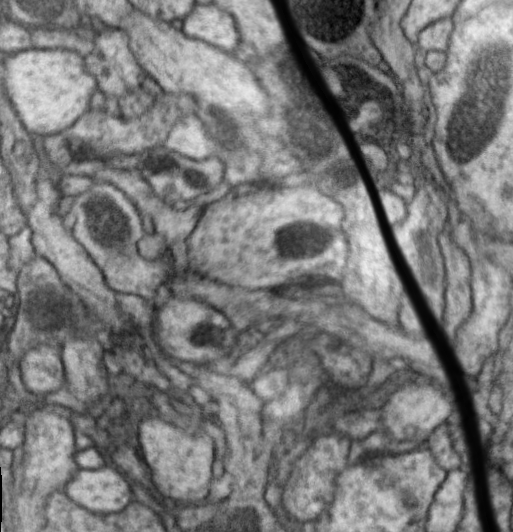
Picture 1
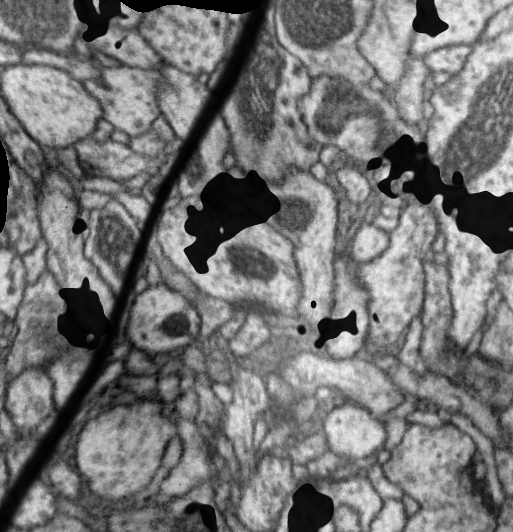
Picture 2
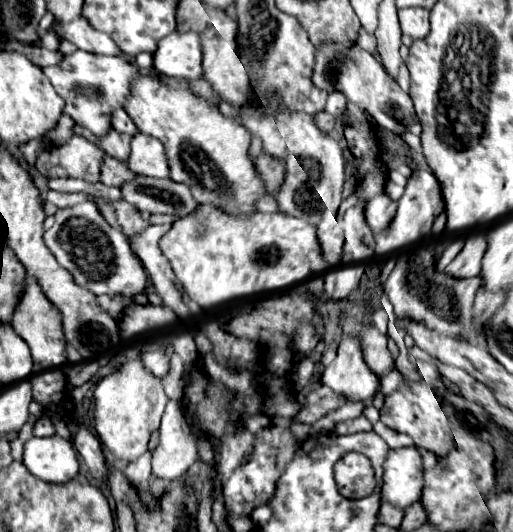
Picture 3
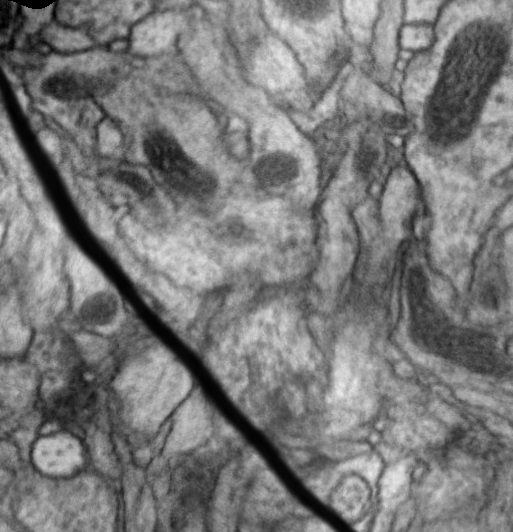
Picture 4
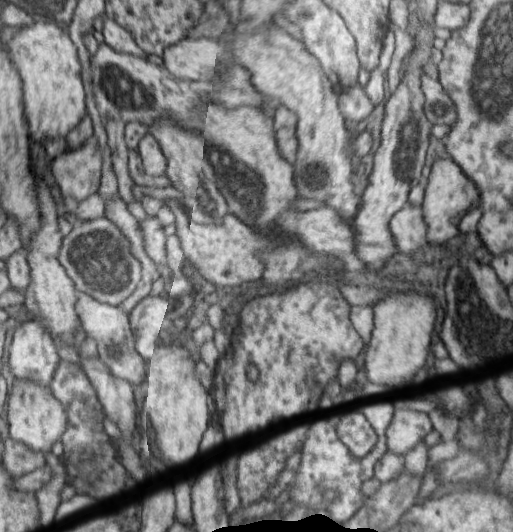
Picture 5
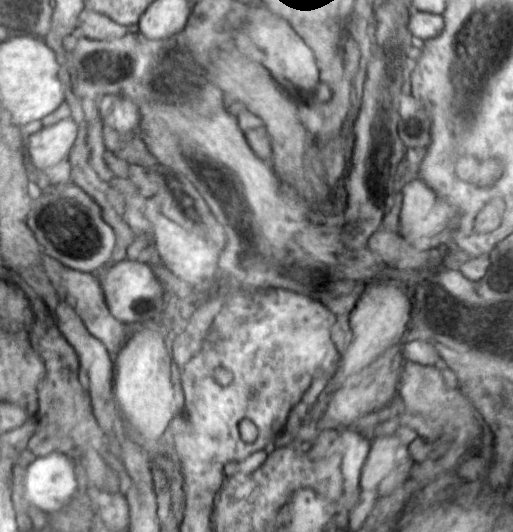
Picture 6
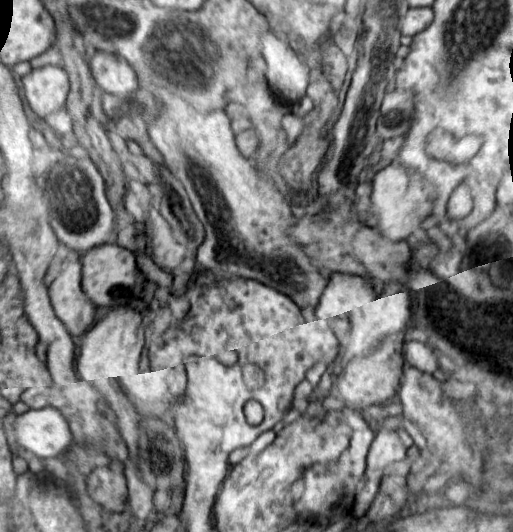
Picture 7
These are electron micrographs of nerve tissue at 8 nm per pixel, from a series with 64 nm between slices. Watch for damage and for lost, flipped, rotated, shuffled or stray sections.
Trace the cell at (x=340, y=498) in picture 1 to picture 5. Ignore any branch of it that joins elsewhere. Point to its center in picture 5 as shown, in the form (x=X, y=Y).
(x=326, y=464)

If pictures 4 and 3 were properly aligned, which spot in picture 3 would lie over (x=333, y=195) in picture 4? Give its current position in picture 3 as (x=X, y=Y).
(x=354, y=203)

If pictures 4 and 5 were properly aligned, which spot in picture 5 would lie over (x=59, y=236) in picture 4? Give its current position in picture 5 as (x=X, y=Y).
(x=63, y=288)

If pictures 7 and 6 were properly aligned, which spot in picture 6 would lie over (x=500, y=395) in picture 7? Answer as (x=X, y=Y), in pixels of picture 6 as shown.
(x=505, y=373)

